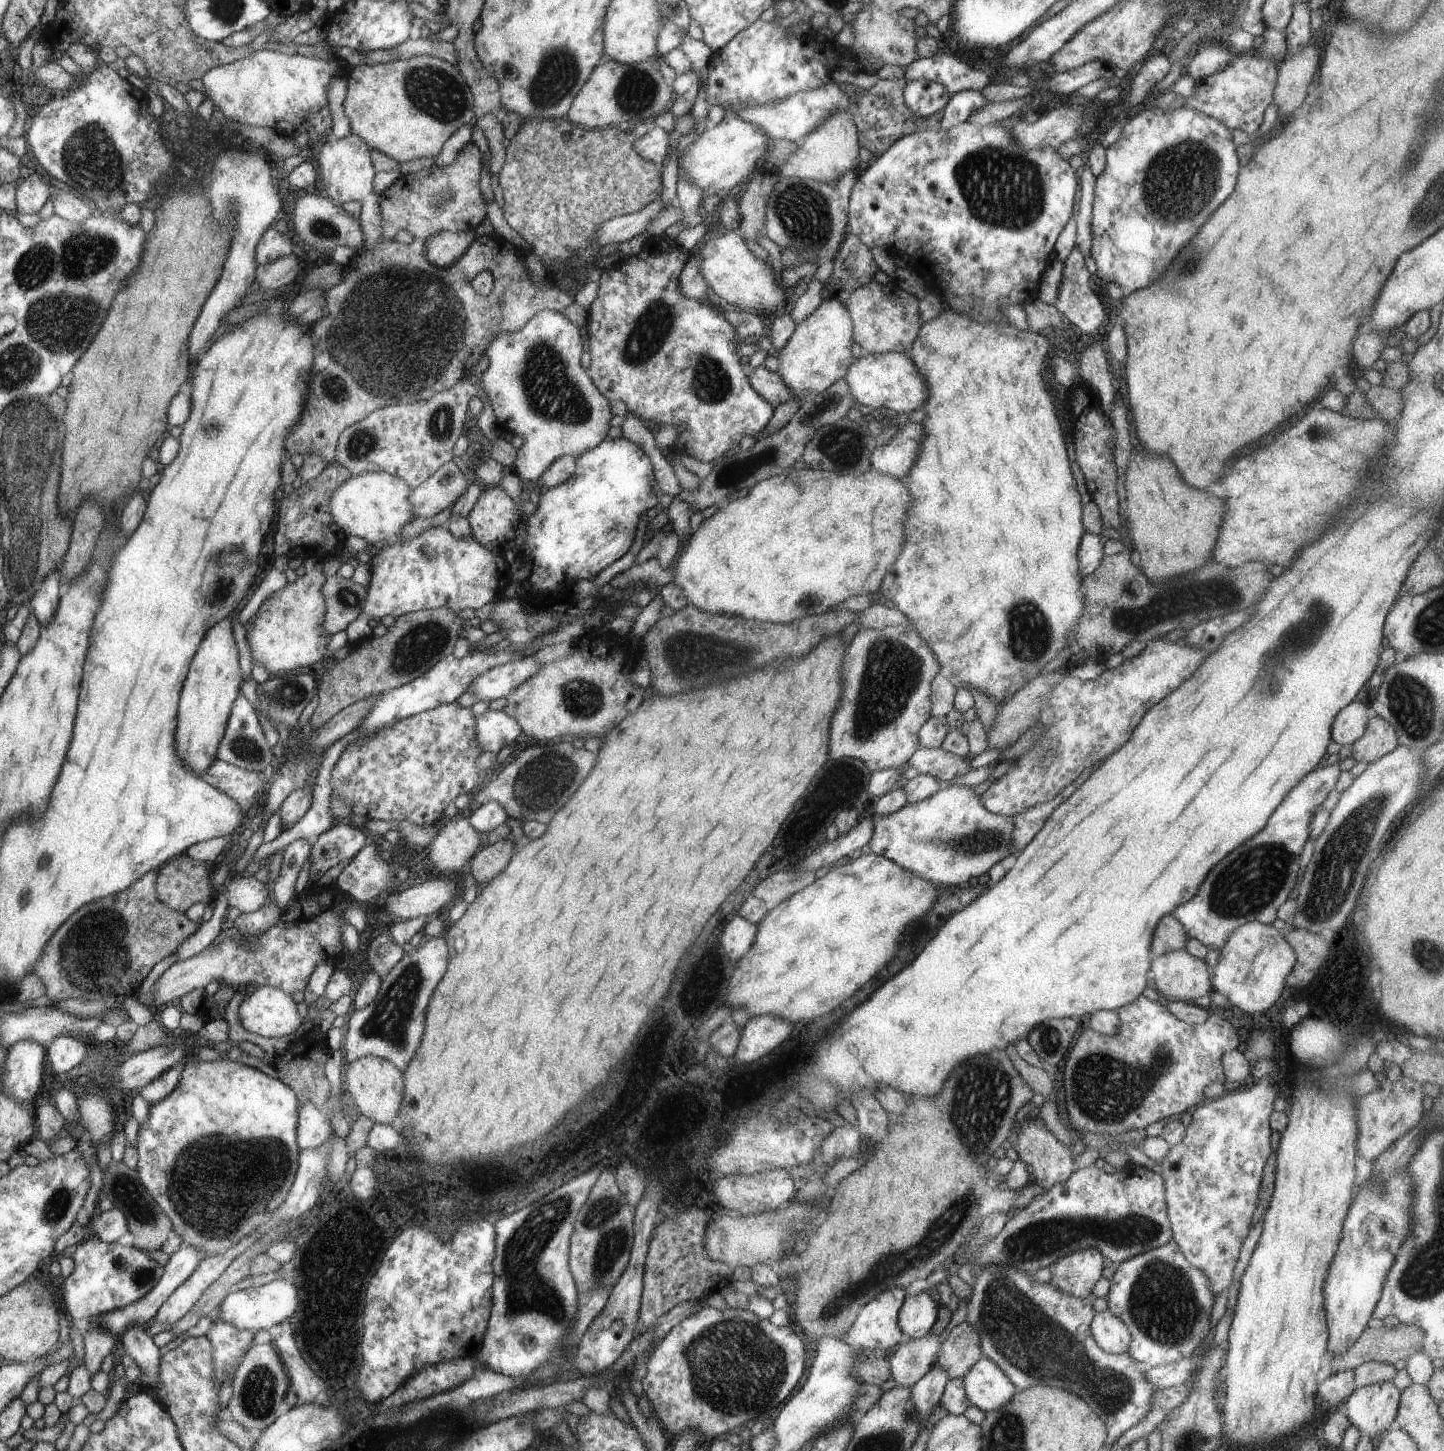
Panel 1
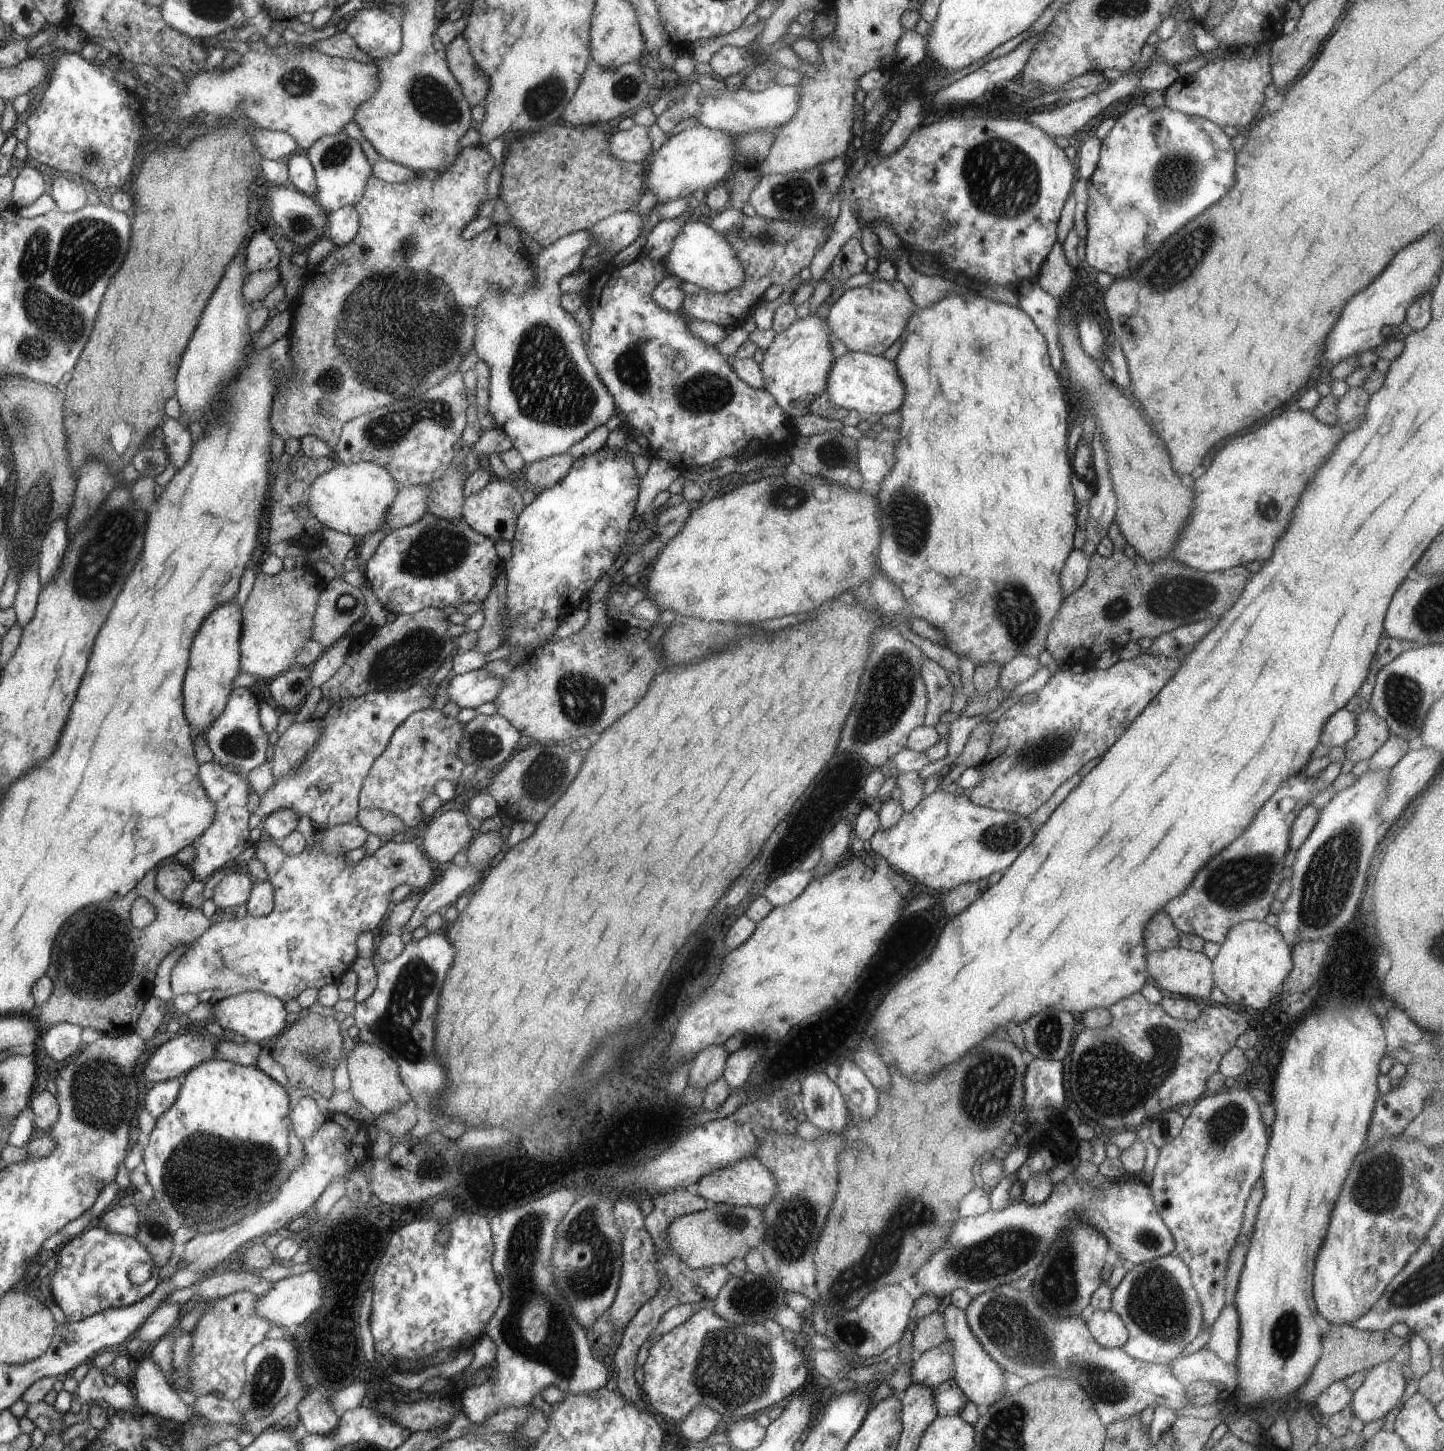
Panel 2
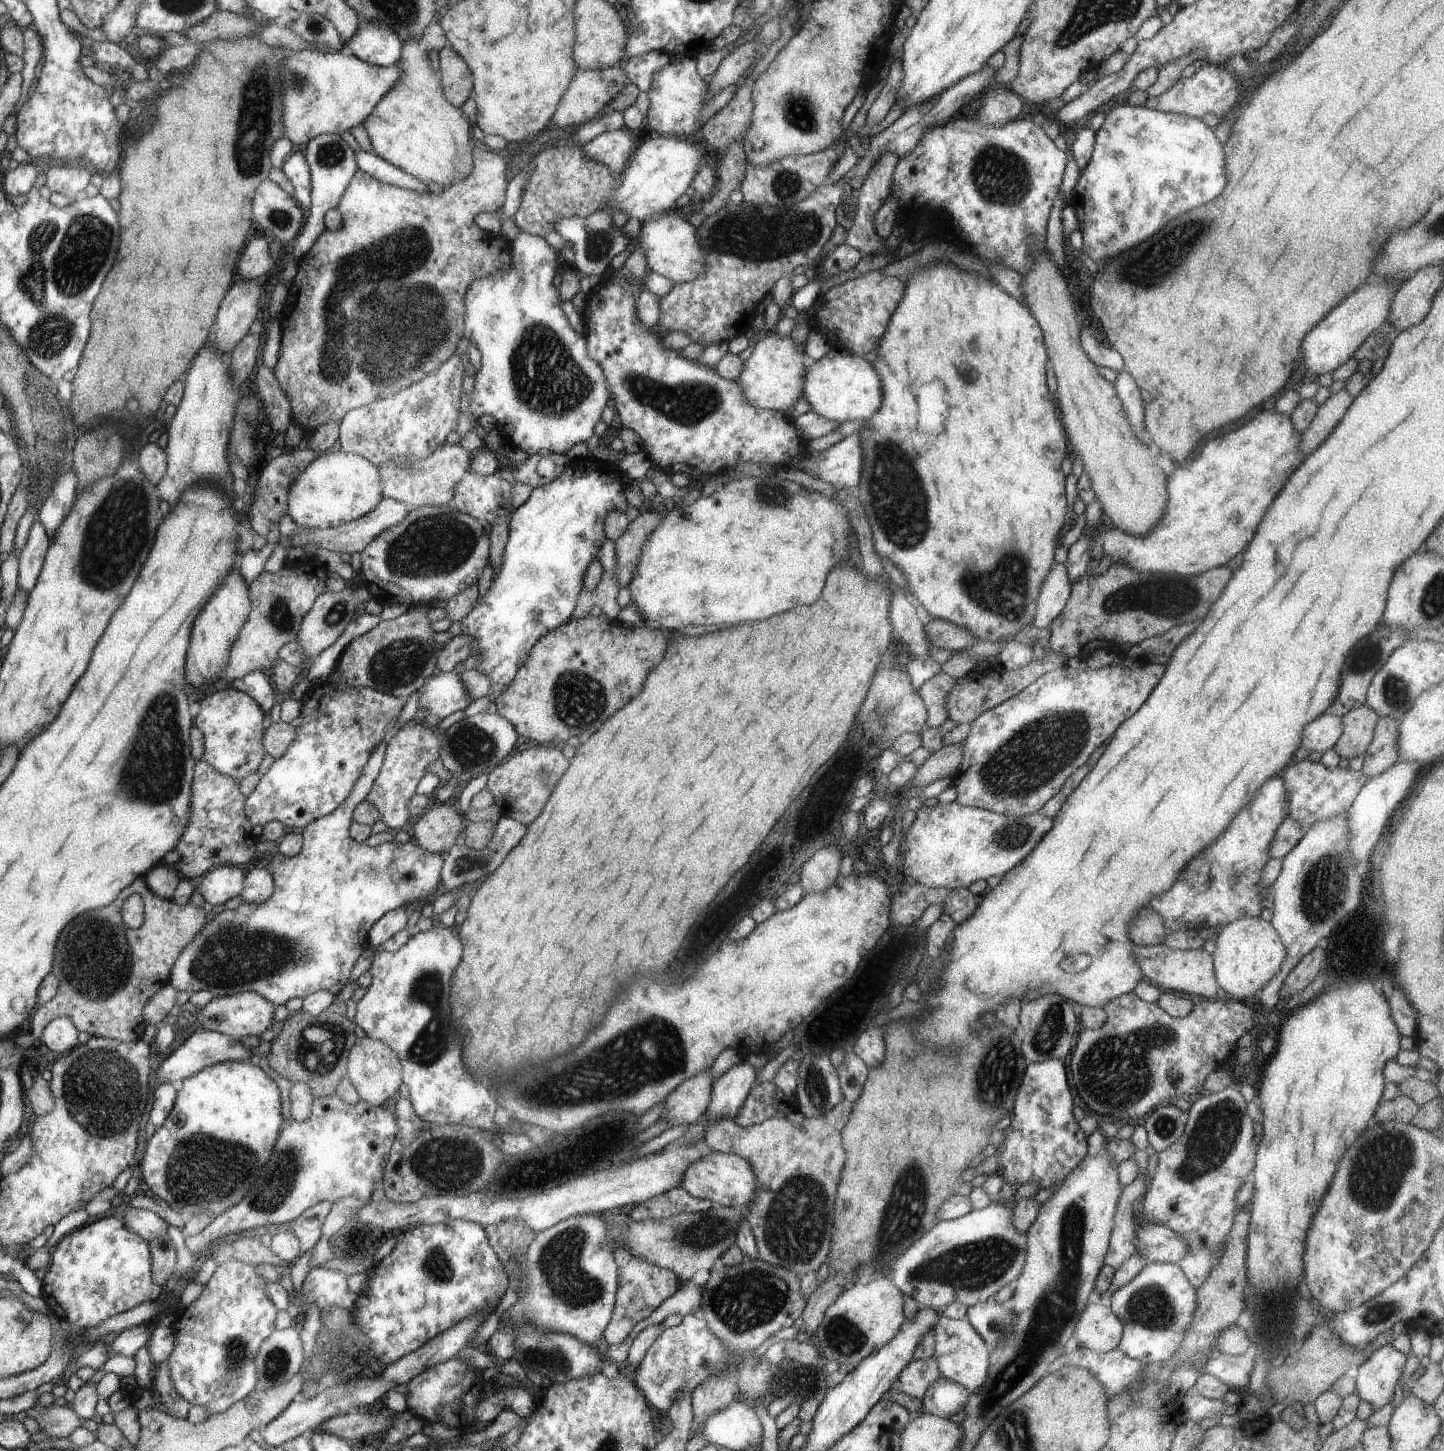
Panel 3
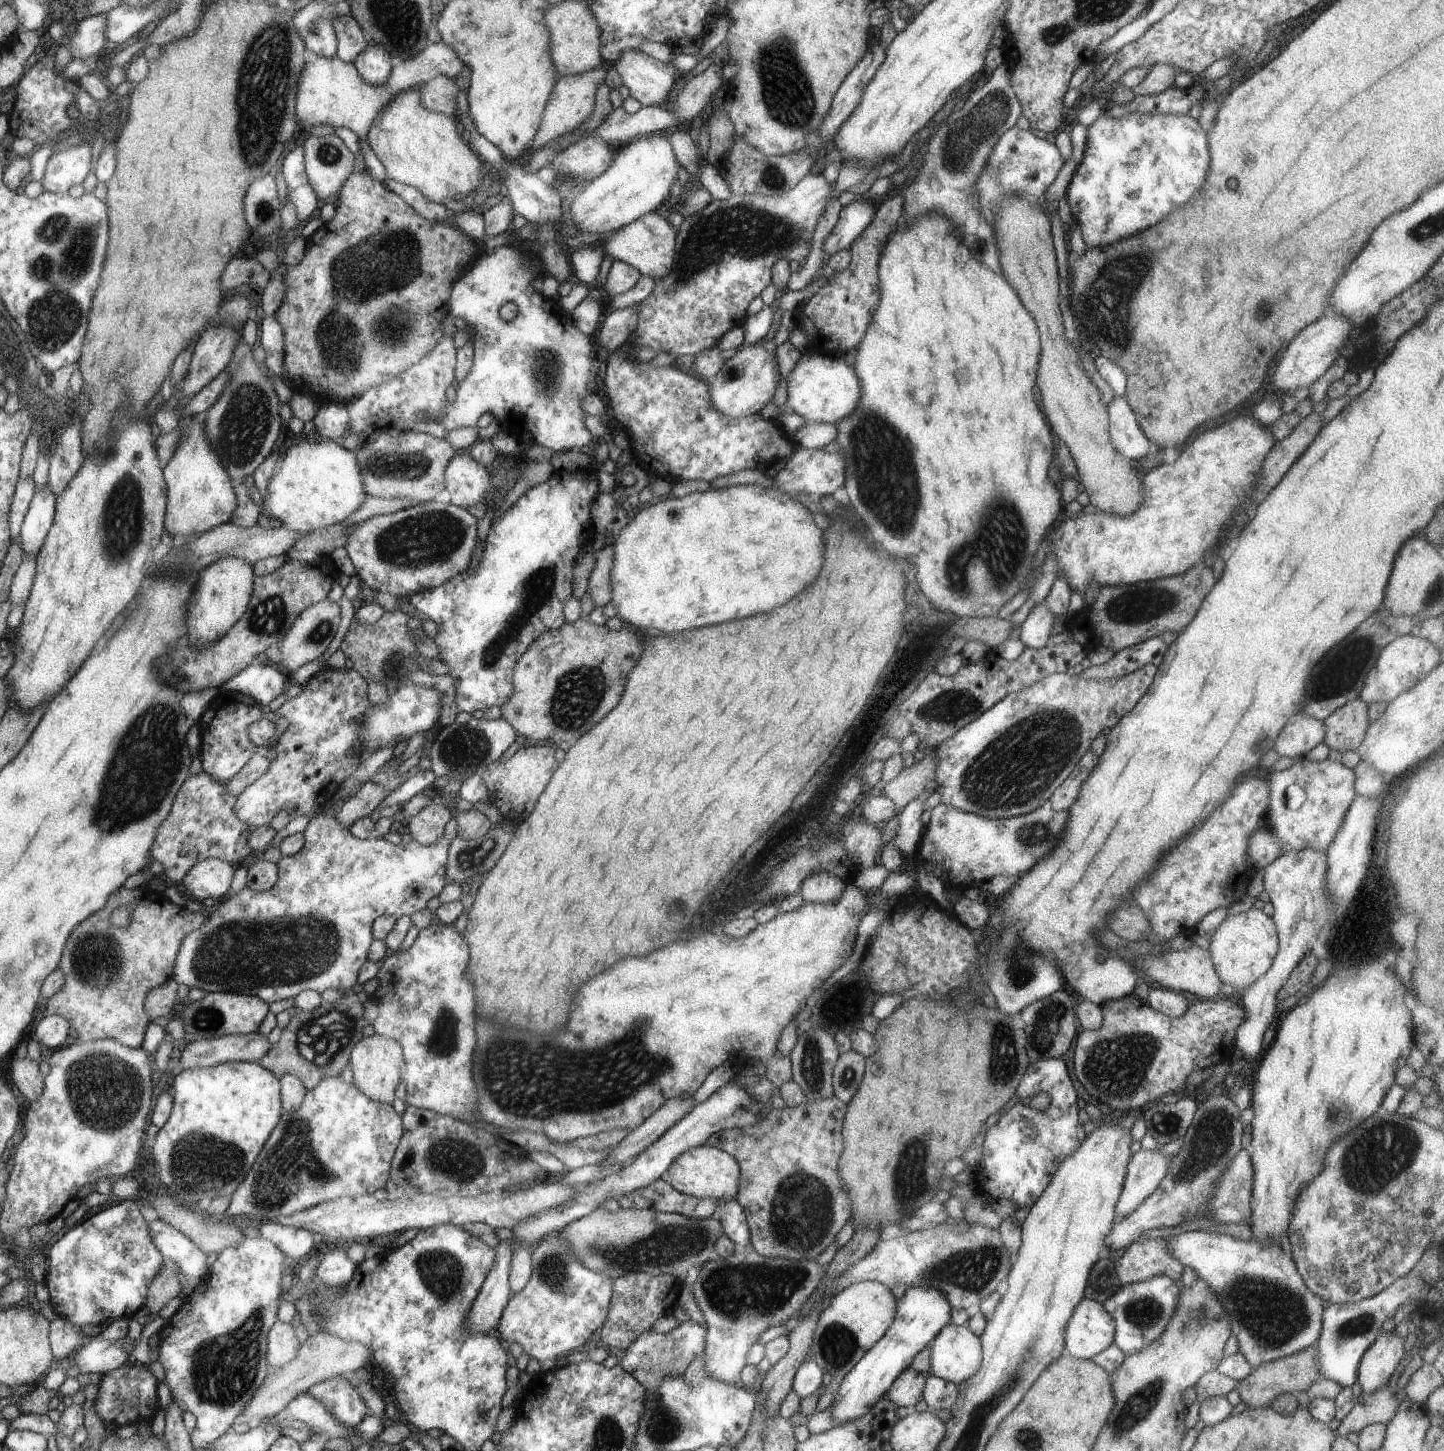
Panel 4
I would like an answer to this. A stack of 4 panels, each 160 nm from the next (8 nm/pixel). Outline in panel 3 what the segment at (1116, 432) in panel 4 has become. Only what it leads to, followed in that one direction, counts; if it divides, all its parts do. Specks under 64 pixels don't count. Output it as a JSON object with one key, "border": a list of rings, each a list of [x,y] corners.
{"border":[[[1119,372],[1116,381],[1113,382],[1114,388],[1118,393],[1118,398],[1126,409],[1128,420],[1131,422],[1132,430],[1141,441],[1147,445],[1152,444],[1152,437],[1145,425],[1145,404],[1134,378],[1126,372]]]}

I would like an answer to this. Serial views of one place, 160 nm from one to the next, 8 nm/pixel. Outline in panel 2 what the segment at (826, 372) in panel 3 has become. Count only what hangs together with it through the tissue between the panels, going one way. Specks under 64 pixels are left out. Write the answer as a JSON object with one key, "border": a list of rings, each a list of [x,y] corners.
{"border":[[[848,351],[832,362],[825,392],[834,408],[856,410],[866,419],[876,419],[884,414],[897,412],[906,396],[904,384],[898,376],[894,361],[888,360],[883,355],[872,355],[859,351]]]}

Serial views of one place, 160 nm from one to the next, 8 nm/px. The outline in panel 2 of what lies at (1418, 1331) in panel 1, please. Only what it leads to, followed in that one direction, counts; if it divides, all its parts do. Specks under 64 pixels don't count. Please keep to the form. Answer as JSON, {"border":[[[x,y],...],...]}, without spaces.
{"border":[[[1344,1324],[1329,1325],[1327,1334],[1322,1334],[1322,1356],[1312,1368],[1312,1374],[1308,1376],[1306,1385],[1296,1393],[1298,1399],[1308,1403],[1310,1408],[1313,1407],[1316,1398],[1334,1382],[1344,1381],[1356,1372],[1368,1371],[1386,1360],[1398,1358],[1398,1353],[1404,1346],[1407,1346],[1406,1344],[1409,1344],[1409,1337],[1394,1336],[1389,1330],[1364,1332],[1364,1330],[1354,1330],[1352,1326]]]}

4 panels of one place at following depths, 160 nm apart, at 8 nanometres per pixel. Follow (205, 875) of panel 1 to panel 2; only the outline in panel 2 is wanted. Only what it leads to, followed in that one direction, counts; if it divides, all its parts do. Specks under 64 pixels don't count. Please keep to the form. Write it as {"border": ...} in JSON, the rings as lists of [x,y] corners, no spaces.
{"border":[[[176,860],[164,863],[157,871],[157,890],[170,902],[182,903],[182,894],[195,881],[191,870]]]}

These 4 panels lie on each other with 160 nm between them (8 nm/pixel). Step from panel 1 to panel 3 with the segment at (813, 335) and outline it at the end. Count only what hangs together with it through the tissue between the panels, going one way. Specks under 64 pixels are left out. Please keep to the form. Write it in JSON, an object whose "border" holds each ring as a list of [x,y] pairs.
{"border":[[[770,334],[756,342],[750,358],[745,360],[738,382],[744,387],[744,394],[753,407],[790,410],[803,395],[808,358],[804,352],[804,342],[794,342],[790,334]]]}

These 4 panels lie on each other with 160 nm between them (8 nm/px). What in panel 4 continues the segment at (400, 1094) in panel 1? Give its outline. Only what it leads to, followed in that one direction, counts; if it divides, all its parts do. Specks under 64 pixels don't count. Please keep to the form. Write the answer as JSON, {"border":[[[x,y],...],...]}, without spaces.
{"border":[[[374,1033],[371,1037],[363,1037],[350,1053],[349,1063],[353,1072],[353,1083],[368,1097],[378,1102],[392,1105],[396,1098],[396,1088],[402,1080],[402,1047],[394,1039]]]}

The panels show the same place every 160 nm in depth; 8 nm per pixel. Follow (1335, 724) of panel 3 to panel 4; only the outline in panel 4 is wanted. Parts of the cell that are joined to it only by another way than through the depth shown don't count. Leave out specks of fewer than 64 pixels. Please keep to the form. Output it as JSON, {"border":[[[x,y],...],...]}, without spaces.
{"border":[[[1310,716],[1292,720],[1281,730],[1275,740],[1274,750],[1283,759],[1304,758],[1308,752],[1323,742],[1325,722]]]}

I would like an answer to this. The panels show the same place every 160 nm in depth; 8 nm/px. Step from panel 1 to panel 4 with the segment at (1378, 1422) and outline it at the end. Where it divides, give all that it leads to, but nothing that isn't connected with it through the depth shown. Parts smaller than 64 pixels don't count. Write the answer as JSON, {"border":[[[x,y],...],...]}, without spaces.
{"border":[[[1382,1332],[1362,1355],[1358,1365],[1356,1383],[1362,1393],[1372,1394],[1384,1388],[1404,1358],[1404,1339],[1397,1334]]]}

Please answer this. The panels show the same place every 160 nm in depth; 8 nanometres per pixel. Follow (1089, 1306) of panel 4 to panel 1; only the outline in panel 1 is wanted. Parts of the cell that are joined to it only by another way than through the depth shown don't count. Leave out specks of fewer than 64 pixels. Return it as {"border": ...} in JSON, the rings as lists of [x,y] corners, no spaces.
{"border":[[[1108,1310],[1097,1312],[1090,1324],[1090,1330],[1094,1341],[1104,1352],[1120,1355],[1130,1347],[1130,1330],[1120,1318]]]}

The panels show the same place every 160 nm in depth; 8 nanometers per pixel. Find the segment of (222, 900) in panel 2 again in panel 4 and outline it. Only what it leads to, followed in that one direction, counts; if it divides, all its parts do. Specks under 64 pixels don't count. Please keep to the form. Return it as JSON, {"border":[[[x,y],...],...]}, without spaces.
{"border":[[[208,859],[194,865],[180,887],[200,902],[206,898],[214,898],[217,901],[228,892],[232,876],[234,876],[232,864],[220,859]]]}

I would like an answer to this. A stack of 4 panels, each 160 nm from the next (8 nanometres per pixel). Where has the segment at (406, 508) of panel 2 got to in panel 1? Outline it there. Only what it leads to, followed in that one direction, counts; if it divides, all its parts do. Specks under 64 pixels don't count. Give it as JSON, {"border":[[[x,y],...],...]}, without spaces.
{"border":[[[453,460],[410,492],[414,518],[432,518],[450,508],[470,486],[459,468],[460,461]]]}

